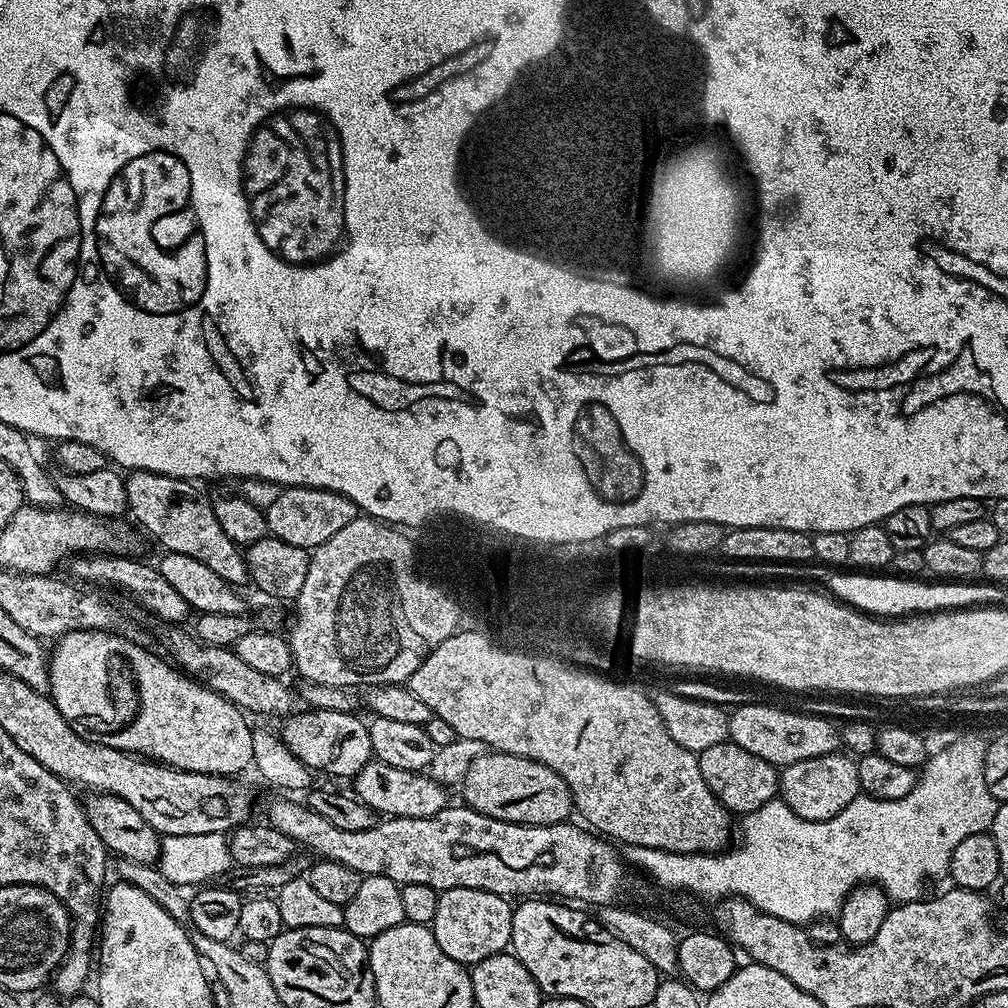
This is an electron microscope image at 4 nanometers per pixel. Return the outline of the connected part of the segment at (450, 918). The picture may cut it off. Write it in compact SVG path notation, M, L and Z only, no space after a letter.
M455 888L440 893L438 910L430 927L438 946L442 946L442 954L454 958L454 962L471 966L505 951L511 945L513 911L513 905L498 894Z

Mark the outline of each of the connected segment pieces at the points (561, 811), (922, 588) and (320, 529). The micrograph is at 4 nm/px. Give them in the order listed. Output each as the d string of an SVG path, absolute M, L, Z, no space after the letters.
M485 750L466 770L464 779L458 785L458 791L464 795L463 803L469 808L478 810L478 814L486 814L490 818L498 818L507 824L562 824L573 815L572 795L566 782L550 766L542 766L542 762L534 762L525 756L515 756L495 750Z
M840 570L825 571L824 580L828 583L827 591L843 603L877 618L904 618L909 614L936 614L941 610L967 610L973 606L996 606L1001 603L1005 589L991 582L932 582L936 584L919 584L916 578L897 578L892 574L852 574L843 576Z
M284 488L278 498L266 510L268 531L282 542L290 542L290 546L309 550L322 546L326 538L334 538L342 526L350 526L358 515L358 509L350 498L337 492L321 488Z

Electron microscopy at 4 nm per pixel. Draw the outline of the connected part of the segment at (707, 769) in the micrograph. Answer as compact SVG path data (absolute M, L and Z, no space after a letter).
M729 742L702 750L698 753L698 759L706 786L710 786L714 798L718 798L718 802L722 802L729 813L756 812L758 806L766 806L766 802L777 799L780 773L777 765L766 762L766 758L758 758L758 754L750 754L750 750L742 750L742 746Z

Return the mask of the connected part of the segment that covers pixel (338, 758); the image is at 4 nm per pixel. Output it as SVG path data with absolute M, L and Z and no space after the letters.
M300 710L283 721L282 739L287 748L313 773L325 772L328 776L354 778L373 759L368 724L358 717L338 710Z

